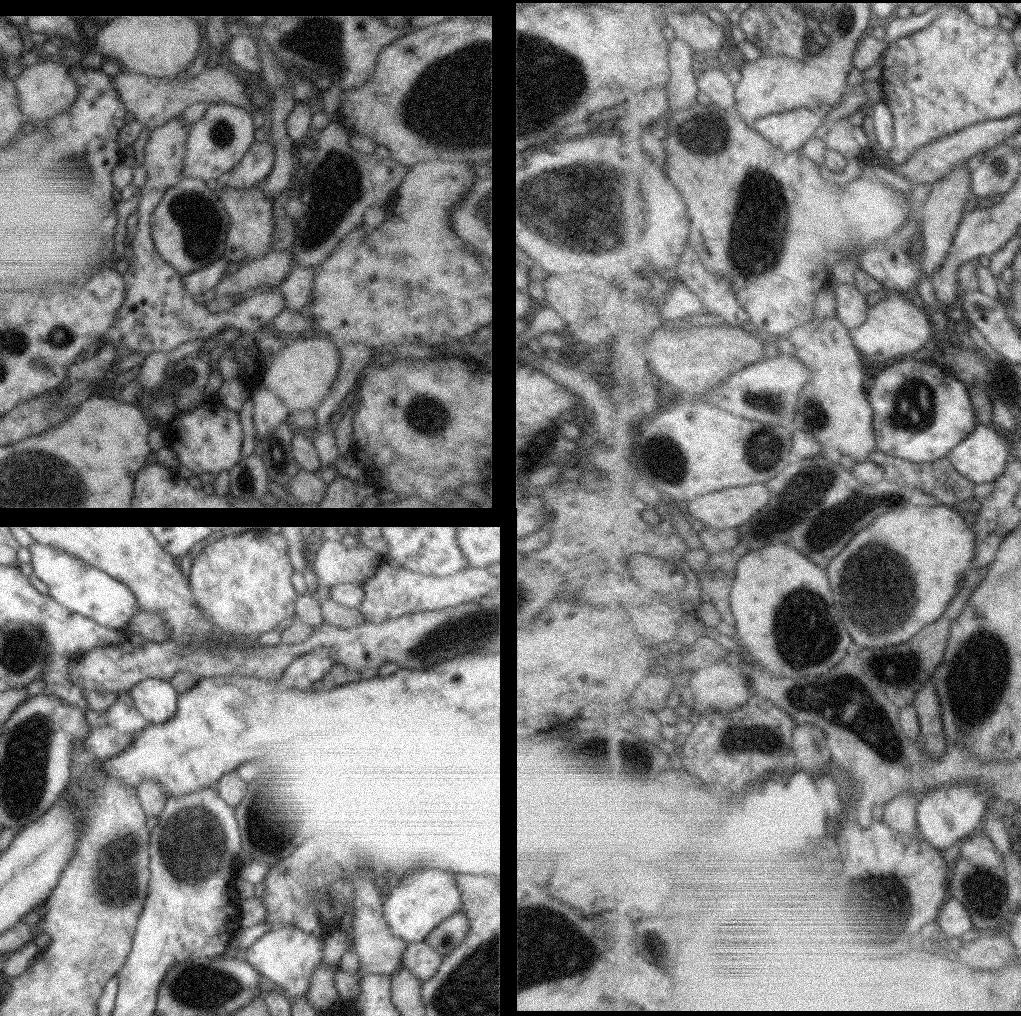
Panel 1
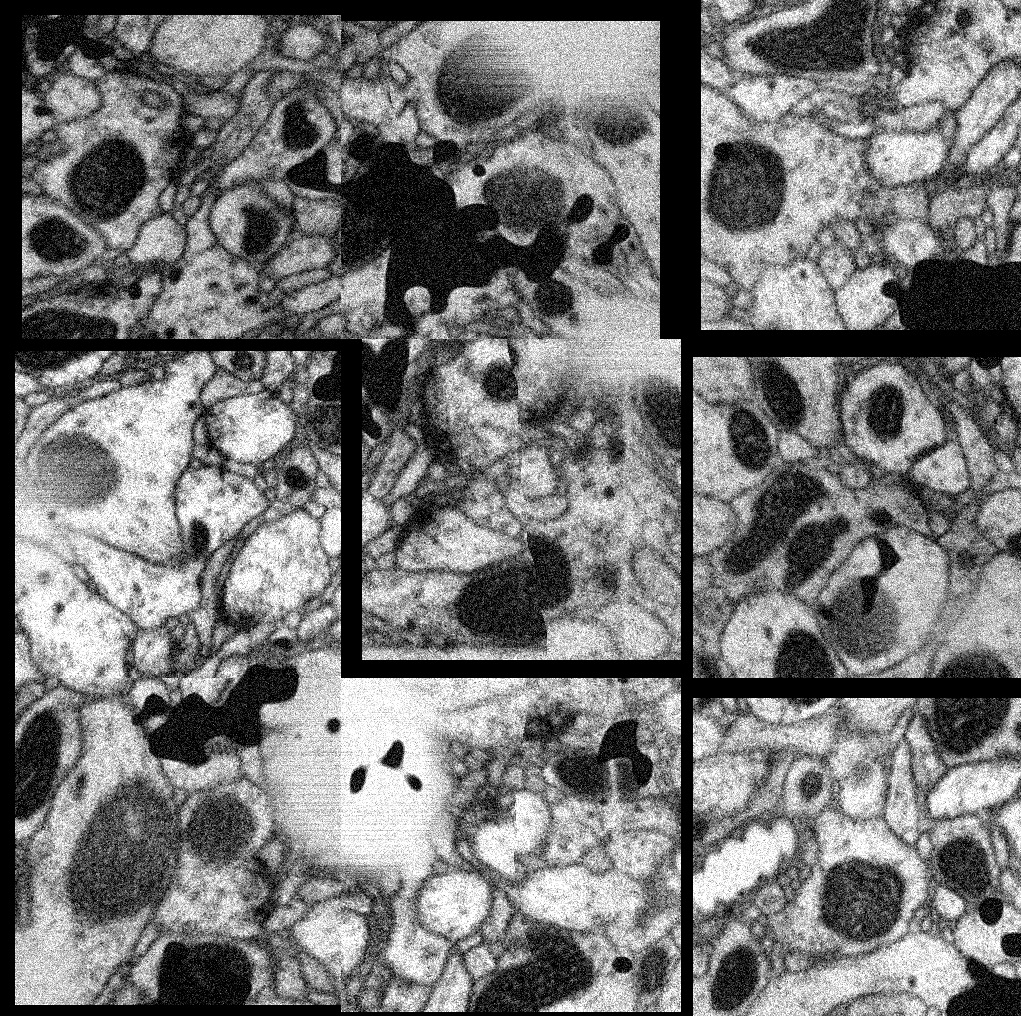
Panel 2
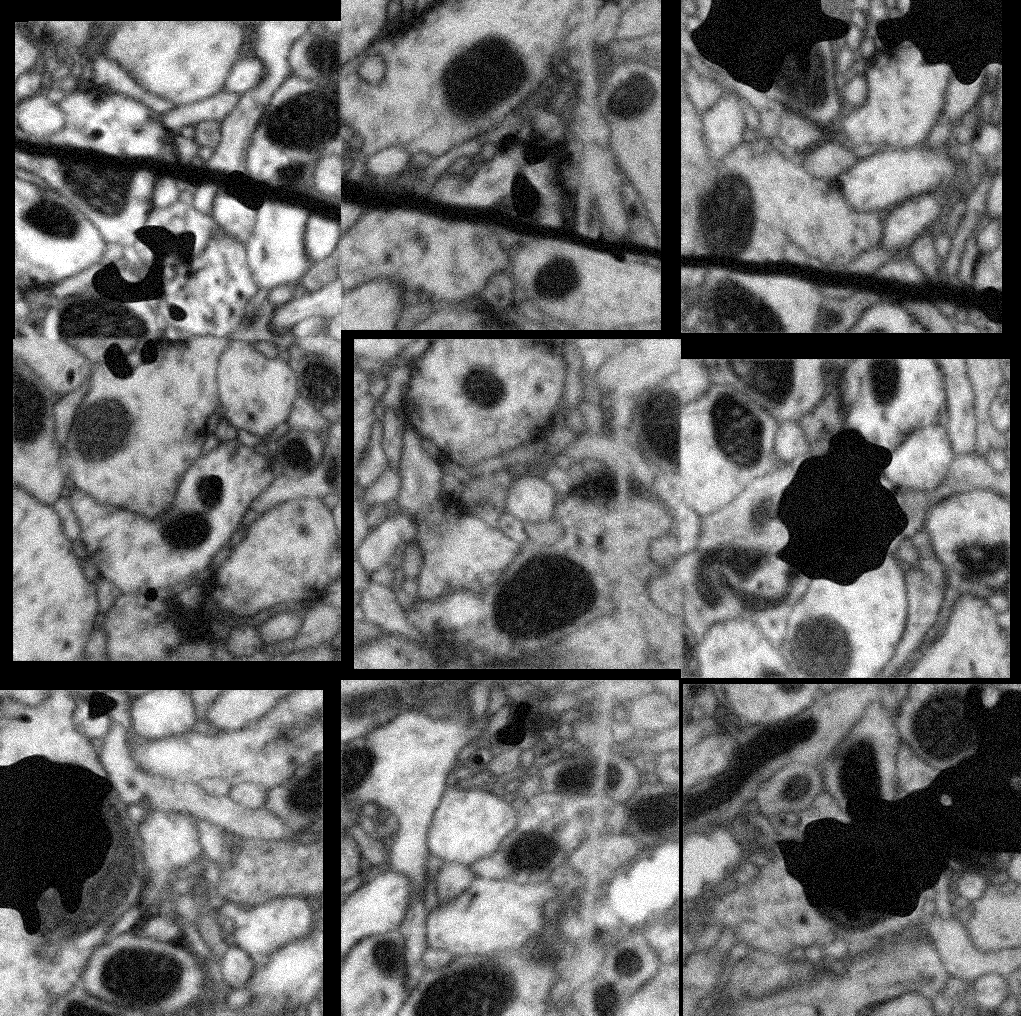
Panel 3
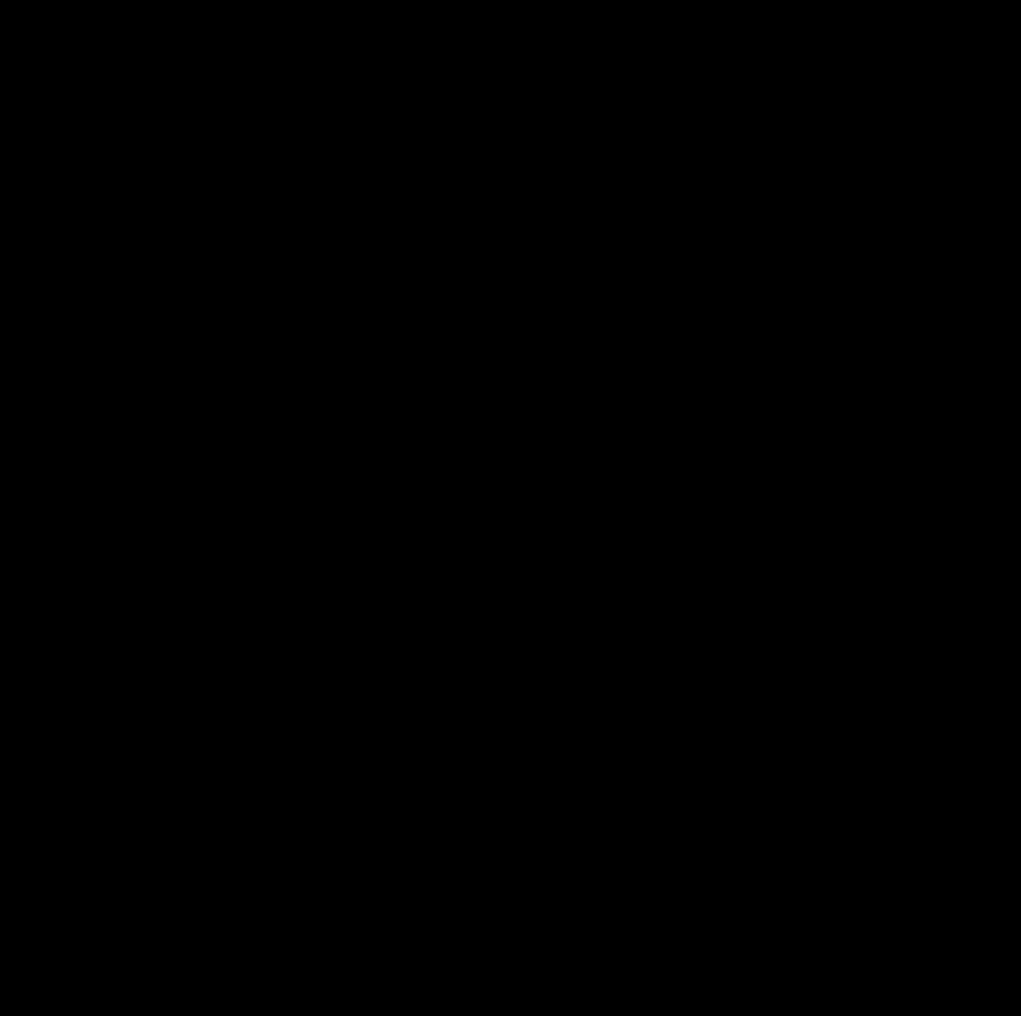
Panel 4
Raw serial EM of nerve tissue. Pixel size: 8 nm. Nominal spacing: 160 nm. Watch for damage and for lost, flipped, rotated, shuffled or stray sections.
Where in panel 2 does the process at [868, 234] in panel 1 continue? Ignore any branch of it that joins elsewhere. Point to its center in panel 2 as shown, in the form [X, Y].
[898, 158]

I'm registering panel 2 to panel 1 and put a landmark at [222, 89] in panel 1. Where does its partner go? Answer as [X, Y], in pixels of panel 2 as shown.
[297, 89]

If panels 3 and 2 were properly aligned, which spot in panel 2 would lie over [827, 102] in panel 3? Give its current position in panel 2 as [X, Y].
[874, 68]

